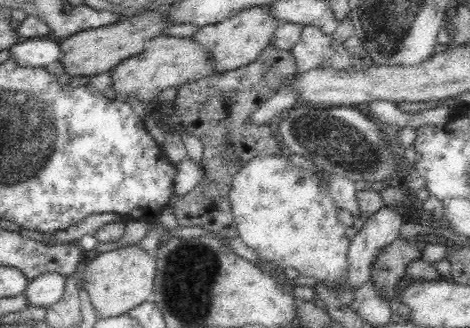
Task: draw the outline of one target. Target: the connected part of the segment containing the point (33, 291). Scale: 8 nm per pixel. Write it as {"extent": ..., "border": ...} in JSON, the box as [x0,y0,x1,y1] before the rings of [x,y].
{"extent":[25,272,65,309],"border":[[[45,272],[31,280],[25,288],[29,304],[49,309],[58,303],[65,292],[65,276],[57,272]]]}

